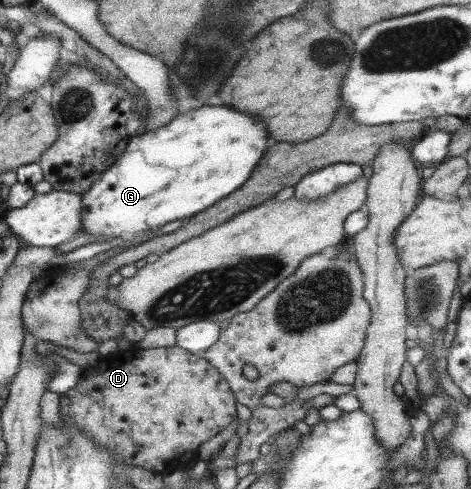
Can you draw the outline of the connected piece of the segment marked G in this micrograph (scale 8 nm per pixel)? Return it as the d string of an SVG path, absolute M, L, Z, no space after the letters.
M199 107L195 111L177 114L165 126L136 133L128 138L121 156L101 172L97 181L82 194L79 208L80 232L91 233L93 237L128 237L145 229L165 225L169 221L191 217L239 189L270 143L261 121L253 121L253 117L227 107Z

